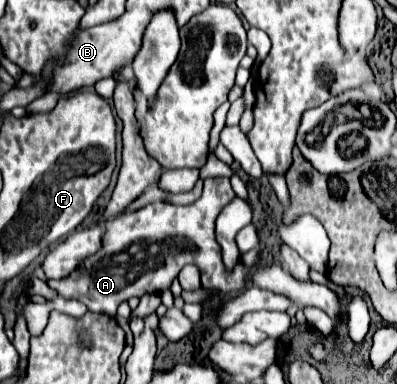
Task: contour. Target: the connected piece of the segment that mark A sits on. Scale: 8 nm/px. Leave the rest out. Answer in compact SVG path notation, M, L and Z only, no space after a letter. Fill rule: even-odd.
M206 178L204 180L204 192L202 196L188 206L174 206L164 202L152 202L136 212L128 212L124 216L118 216L114 220L106 222L106 232L102 240L102 248L88 256L64 280L46 280L46 284L58 292L58 296L74 298L88 306L90 312L100 312L108 316L116 316L116 308L120 302L132 298L132 296L144 296L162 292L164 288L170 288L172 280L178 276L182 266L194 264L200 268L202 286L210 290L218 290L222 294L232 294L244 288L246 282L246 270L242 264L236 264L232 272L226 272L222 258L220 258L220 246L214 238L214 220L224 208L236 196L230 186L230 178ZM168 240L178 240L176 252L164 254L162 262L154 268L148 268L142 258L128 256L128 248L134 244L168 244Z

